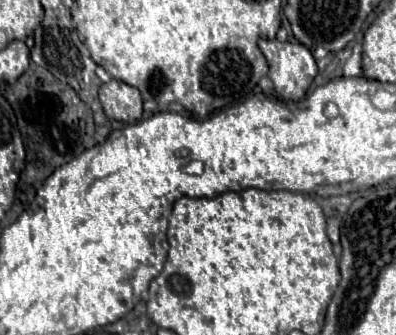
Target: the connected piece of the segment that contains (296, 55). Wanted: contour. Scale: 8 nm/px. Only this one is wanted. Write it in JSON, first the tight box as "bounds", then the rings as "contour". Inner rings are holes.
{"bounds":[259,40,317,100],"contour":[[[259,40],[259,48],[269,64],[269,78],[273,80],[275,92],[287,100],[303,100],[313,78],[317,76],[317,62],[313,54],[299,42]]]}

